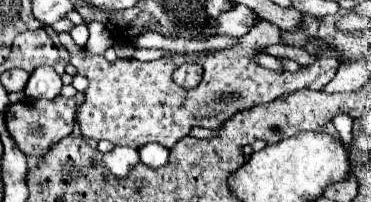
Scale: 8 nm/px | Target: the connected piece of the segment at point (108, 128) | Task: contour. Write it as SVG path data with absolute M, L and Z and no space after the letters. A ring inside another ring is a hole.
M260 21L232 47L214 53L170 55L150 63L136 59L118 59L110 63L104 59L104 55L90 55L86 49L80 49L70 55L70 63L78 69L78 73L90 79L90 87L84 93L84 103L78 109L80 131L86 139L108 139L114 145L128 145L134 149L140 149L146 143L160 143L162 147L172 149L182 137L190 135L192 127L220 129L238 111L274 101L290 91L320 91L340 67L338 59L318 57L316 63L302 67L298 73L276 73L264 69L256 63L256 55L274 43L280 43L280 29L276 29L276 25L270 21ZM182 61L202 65L204 75L198 87L184 89L172 81L172 71Z

